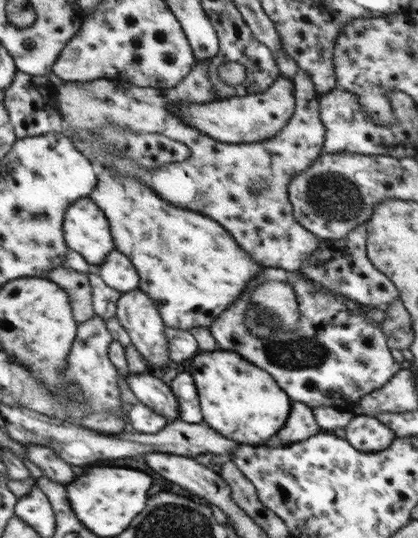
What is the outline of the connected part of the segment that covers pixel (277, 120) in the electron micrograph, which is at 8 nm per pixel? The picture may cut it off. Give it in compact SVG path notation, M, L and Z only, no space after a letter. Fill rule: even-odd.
M278 77L265 91L246 96L228 97L216 101L169 101L184 123L192 124L196 130L203 131L220 142L253 143L267 141L278 136L295 115L295 85L288 77Z

